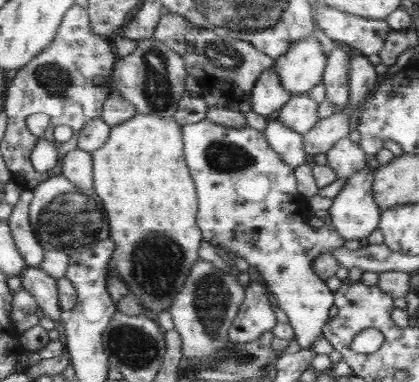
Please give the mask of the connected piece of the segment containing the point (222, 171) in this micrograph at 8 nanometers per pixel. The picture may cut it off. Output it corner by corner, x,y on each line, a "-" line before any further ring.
207,119
181,127
186,163
190,167
198,197
196,223
202,240
229,256
245,259
249,266
255,267
265,279
265,287
275,297
276,305
287,315
301,350
311,350
312,344
323,337
323,327
330,319
329,309
334,304
334,292
328,289
326,281
315,275
312,263
323,253
332,254
332,249
343,247
345,240
335,232
328,220
320,231
308,225
308,198
299,193
294,169
283,163
271,149
264,131
250,126
225,127

